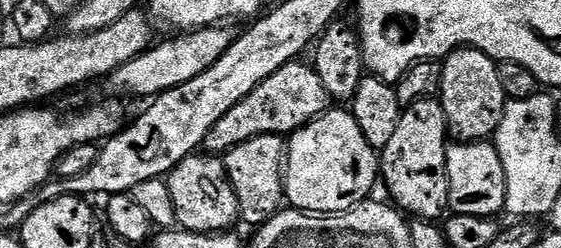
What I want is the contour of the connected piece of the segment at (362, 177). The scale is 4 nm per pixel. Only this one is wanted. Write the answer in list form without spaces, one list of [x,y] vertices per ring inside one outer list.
[[[332,107],[327,111],[320,114],[315,121],[311,121],[304,128],[296,130],[291,134],[290,140],[286,145],[286,168],[284,170],[284,192],[286,194],[286,201],[291,208],[299,209],[305,213],[313,215],[331,215],[334,213],[346,213],[348,210],[361,205],[363,201],[369,200],[371,191],[375,185],[378,185],[378,153],[377,150],[370,147],[370,143],[366,143],[366,139],[362,135],[362,131],[358,131],[358,123],[352,118],[351,112],[345,111],[344,113],[340,107]]]

